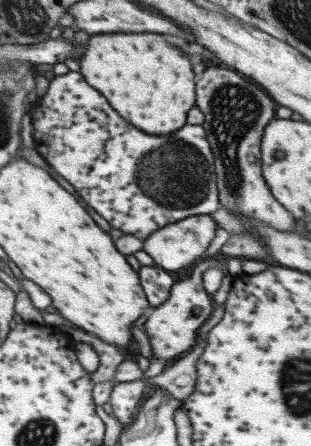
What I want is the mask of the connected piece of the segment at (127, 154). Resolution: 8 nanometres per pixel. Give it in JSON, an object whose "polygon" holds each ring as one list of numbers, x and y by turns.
{"polygon":[[70,70,59,76,49,75,47,90,31,104,28,116,30,117,31,127,33,128,33,149,37,151,53,170,61,175,61,177,74,188,75,193,83,199,83,203,91,207,99,217,105,219,113,229,119,229,122,233,130,233,143,242,149,237,150,233,165,227,165,225,169,223,175,223,184,217,213,213,220,207,213,154,211,153,209,143,207,143,205,139,205,130,199,125,185,124,181,129,177,129,173,131,173,133,166,133,167,137,165,137,165,135,163,135,163,137,161,137,161,135,147,135,147,133,135,129,133,125,129,125,125,119,121,119,121,117,111,109,109,103,103,99,103,96,98,91,95,91,95,89,82,78,79,71]]}

